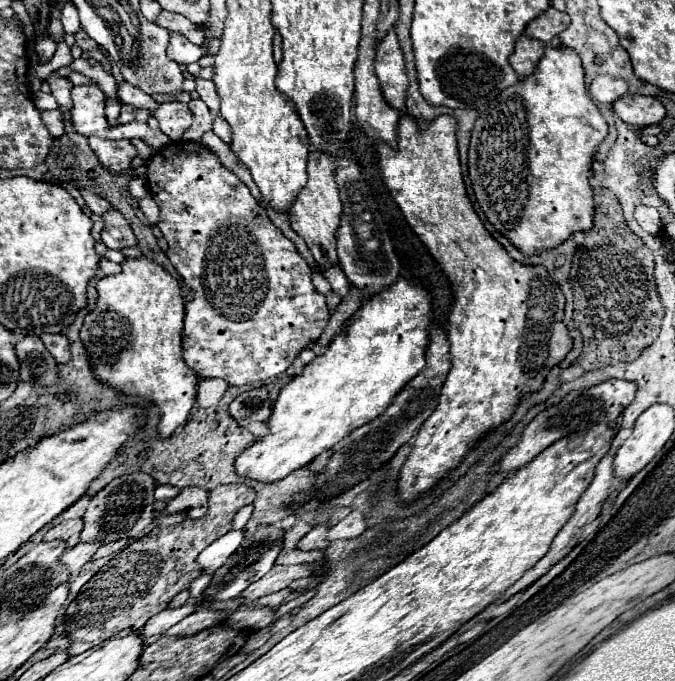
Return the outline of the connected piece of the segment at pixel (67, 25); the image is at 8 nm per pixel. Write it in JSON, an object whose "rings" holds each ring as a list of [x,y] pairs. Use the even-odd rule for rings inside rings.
{"rings":[[[68,2],[64,8],[62,8],[62,26],[64,26],[64,34],[76,34],[80,30],[80,20],[78,20],[78,12],[76,12],[76,6],[72,2]]]}

